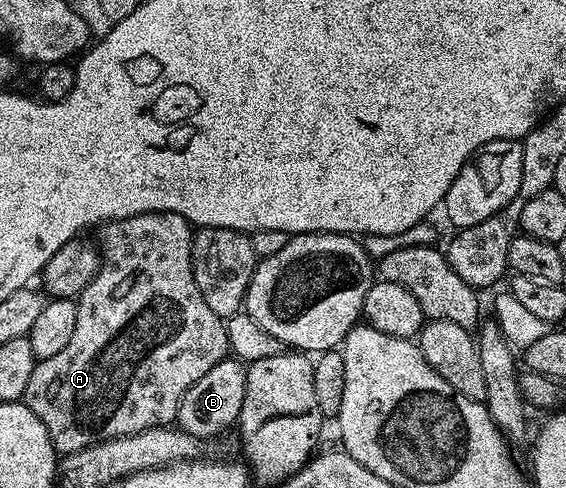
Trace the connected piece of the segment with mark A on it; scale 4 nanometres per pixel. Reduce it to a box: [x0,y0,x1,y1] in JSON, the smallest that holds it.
[22,212,230,456]

